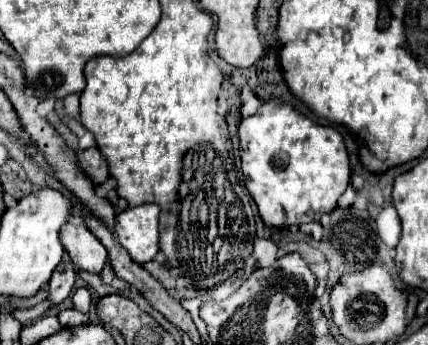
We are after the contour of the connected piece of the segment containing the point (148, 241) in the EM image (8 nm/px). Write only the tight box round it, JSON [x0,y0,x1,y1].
[114,203,160,265]

